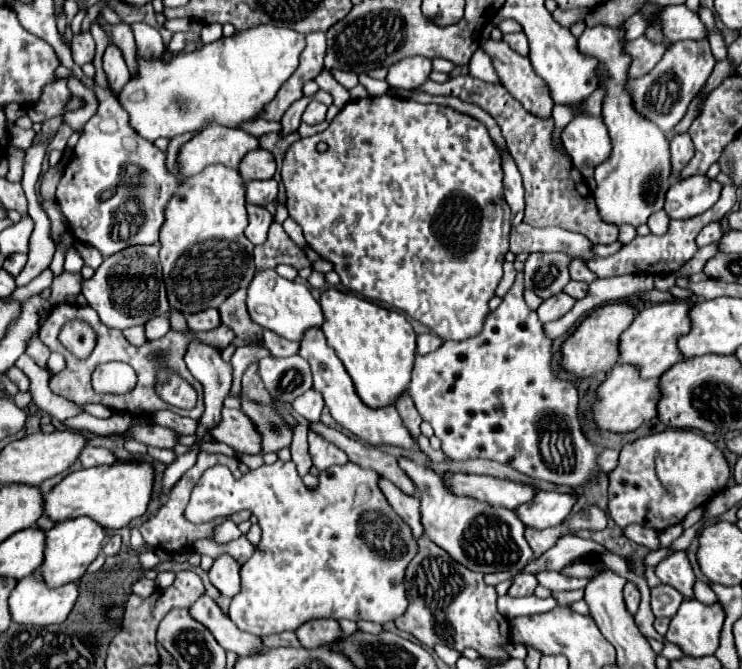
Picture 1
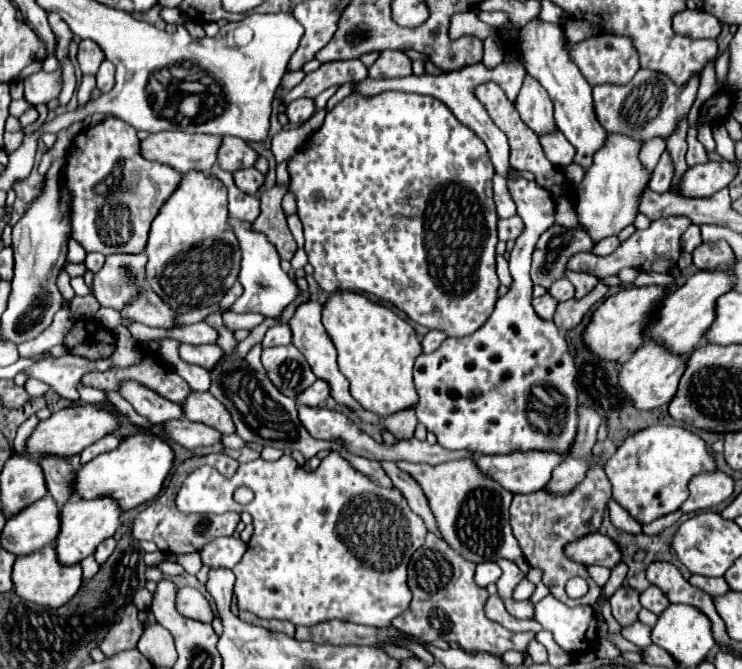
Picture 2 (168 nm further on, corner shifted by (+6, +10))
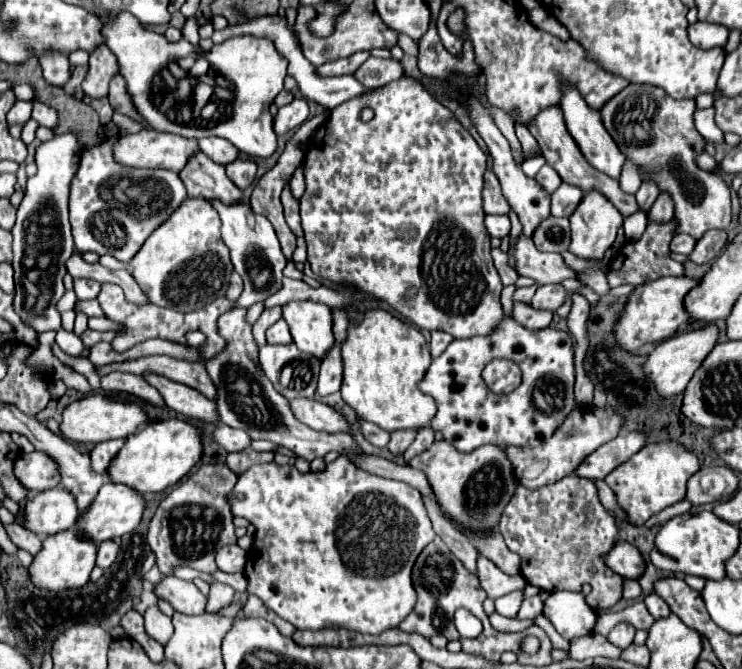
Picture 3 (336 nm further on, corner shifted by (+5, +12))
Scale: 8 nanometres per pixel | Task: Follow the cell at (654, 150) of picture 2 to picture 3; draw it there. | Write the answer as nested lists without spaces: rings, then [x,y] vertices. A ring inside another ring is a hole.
[[[626,162],[624,168],[622,168],[622,174],[620,174],[620,188],[622,188],[622,192],[634,194],[640,188],[640,184],[642,184],[642,180],[640,180],[634,164]]]

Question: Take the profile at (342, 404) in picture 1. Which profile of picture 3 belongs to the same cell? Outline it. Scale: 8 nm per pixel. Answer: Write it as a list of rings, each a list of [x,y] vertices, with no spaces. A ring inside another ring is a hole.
[[[288,302],[282,306],[282,318],[288,322],[294,344],[316,358],[334,346],[332,310],[318,302]]]

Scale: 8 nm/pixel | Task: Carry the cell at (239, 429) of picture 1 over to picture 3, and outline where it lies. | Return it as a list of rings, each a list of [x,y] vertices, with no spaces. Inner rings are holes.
[[[146,372],[142,376],[150,386],[154,386],[160,392],[160,396],[168,408],[172,408],[188,418],[200,420],[200,422],[218,420],[216,404],[212,400],[206,400],[206,396],[202,396],[198,390],[194,390],[186,384],[180,384],[180,382],[172,382],[168,378],[152,374],[152,372]]]

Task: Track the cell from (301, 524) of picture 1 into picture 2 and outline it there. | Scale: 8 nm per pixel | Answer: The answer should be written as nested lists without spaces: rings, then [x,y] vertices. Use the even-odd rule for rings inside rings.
[[[329,452],[321,460],[321,464],[319,464],[319,468],[315,472],[305,472],[303,468],[297,466],[297,462],[291,456],[285,456],[285,454],[279,460],[275,460],[275,462],[257,458],[253,462],[241,464],[231,478],[221,476],[213,466],[201,466],[201,468],[197,468],[195,472],[191,472],[185,478],[185,482],[183,482],[183,486],[181,486],[179,494],[177,494],[175,504],[177,504],[177,510],[183,510],[185,514],[219,514],[219,510],[235,510],[235,512],[249,512],[251,514],[253,526],[255,526],[255,534],[253,534],[253,540],[249,540],[249,550],[243,554],[241,562],[233,568],[233,574],[237,576],[233,594],[237,596],[237,608],[239,610],[253,612],[255,616],[267,618],[267,620],[273,620],[273,618],[275,620],[289,620],[295,626],[313,626],[313,624],[337,618],[337,620],[343,620],[343,622],[383,628],[383,626],[389,626],[395,616],[403,614],[407,610],[409,602],[411,602],[411,590],[407,586],[407,564],[409,564],[411,554],[425,542],[425,534],[427,534],[425,522],[423,522],[421,516],[417,516],[417,514],[413,514],[409,510],[409,506],[405,504],[403,496],[397,490],[383,490],[383,488],[379,488],[369,478],[365,478],[365,474],[361,474],[359,470],[353,470],[353,466],[349,466],[349,460],[341,458],[341,454],[337,454],[337,452]],[[239,486],[247,486],[247,488],[253,490],[253,494],[255,494],[253,502],[241,506],[241,504],[237,504],[233,500],[233,492]]]

